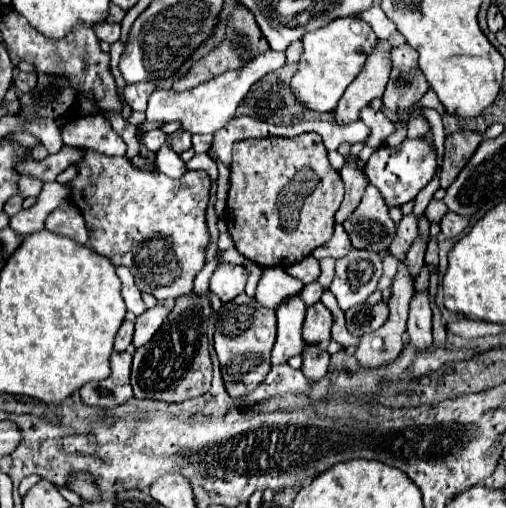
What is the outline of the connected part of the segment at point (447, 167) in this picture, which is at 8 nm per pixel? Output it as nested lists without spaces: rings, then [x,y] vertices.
[[[460,130],[446,136],[446,154],[444,154],[442,172],[440,172],[440,188],[448,188],[456,180],[456,176],[472,158],[480,142],[482,142],[482,136],[470,130]]]

